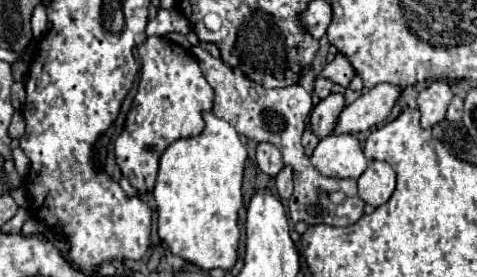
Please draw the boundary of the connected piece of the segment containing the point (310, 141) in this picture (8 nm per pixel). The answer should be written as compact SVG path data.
M306 123L304 135L302 135L302 143L304 143L304 151L306 151L306 155L310 155L312 151L314 151L314 147L318 145L318 135L314 135L310 129L310 124Z

